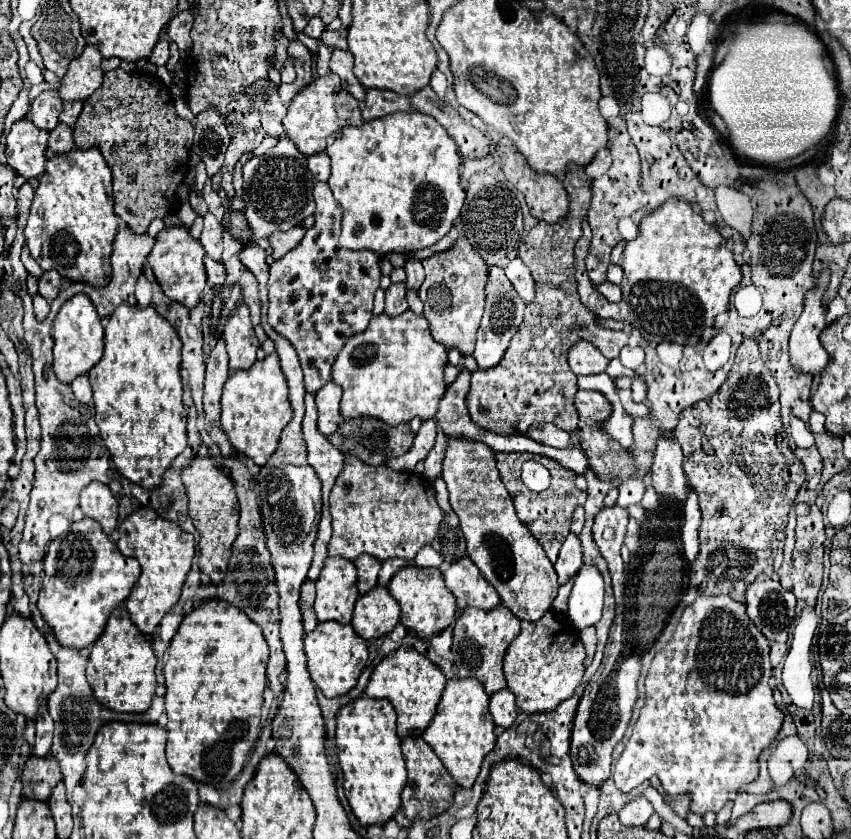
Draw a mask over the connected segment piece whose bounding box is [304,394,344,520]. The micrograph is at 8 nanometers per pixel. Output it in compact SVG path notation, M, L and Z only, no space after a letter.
M306 394L306 416L304 416L304 440L308 444L308 462L314 466L322 480L322 498L324 498L324 510L322 520L328 520L328 494L334 486L334 480L344 468L344 454L336 450L328 438L320 434L316 428L316 404L314 394Z

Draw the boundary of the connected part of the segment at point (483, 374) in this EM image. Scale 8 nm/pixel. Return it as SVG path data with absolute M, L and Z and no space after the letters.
M570 164L566 174L564 174L564 188L570 196L570 214L564 216L558 224L546 224L546 222L538 222L530 234L522 240L520 248L518 248L518 256L524 260L524 264L530 268L534 282L536 282L536 298L532 304L526 306L524 310L524 320L518 326L516 334L510 340L510 346L502 358L502 362L490 370L476 370L472 374L472 384L470 384L470 392L466 398L466 406L470 410L472 422L476 422L480 428L496 432L496 434L520 434L524 432L528 426L532 424L540 424L540 422L552 422L558 428L566 430L566 432L574 432L576 424L578 424L578 410L574 406L574 396L578 392L578 382L576 382L576 374L572 374L572 370L568 368L568 350L572 348L572 344L580 342L580 340L588 340L590 344L594 344L608 360L618 358L620 350L628 344L628 332L620 330L606 330L600 328L596 324L596 318L592 312L586 310L586 306L580 300L578 294L578 282L574 278L574 244L576 240L582 236L580 224L584 220L584 216L588 214L590 208L590 198L592 198L592 188L590 188L590 180L584 172L584 168L576 168L576 164Z

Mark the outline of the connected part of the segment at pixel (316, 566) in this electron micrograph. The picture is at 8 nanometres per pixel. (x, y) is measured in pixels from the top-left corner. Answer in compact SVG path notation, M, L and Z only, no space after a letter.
M318 532L316 544L314 544L314 560L312 560L312 566L308 572L310 580L316 580L320 576L320 570L322 570L324 560L326 560L326 546L330 542L330 536L332 536L332 532Z

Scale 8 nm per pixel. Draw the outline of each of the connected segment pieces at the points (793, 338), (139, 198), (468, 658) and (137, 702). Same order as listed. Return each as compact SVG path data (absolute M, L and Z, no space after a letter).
M820 270L820 278L812 290L806 292L804 310L790 332L790 362L798 372L818 376L828 364L828 354L818 336L824 330L822 296L830 282L830 270Z
M122 68L104 72L102 86L84 102L84 110L74 128L76 148L86 150L96 146L100 154L106 158L112 170L114 212L134 234L144 234L154 218L166 218L168 214L176 212L178 202L172 202L170 198L176 196L176 188L184 182L190 170L192 138L194 126L176 114L174 100L164 82L154 74L146 72L126 74Z
M498 606L490 612L468 608L460 614L454 626L454 642L452 642L452 654L454 654L454 666L458 678L476 678L482 682L488 696L496 694L498 690L506 688L506 680L502 674L502 658L512 644L514 636L520 634L520 620L508 612L508 608Z
M118 606L110 614L106 630L94 642L86 666L86 678L96 702L114 712L130 712L130 714L146 712L150 708L154 690L158 686L154 676L154 666L156 666L156 656L150 640L140 634L140 630L130 620L126 608Z

